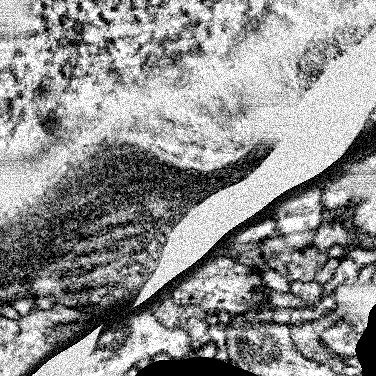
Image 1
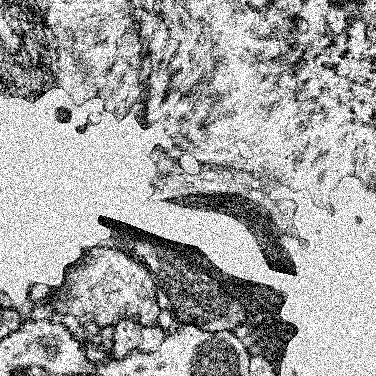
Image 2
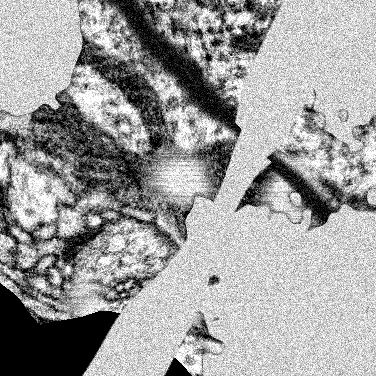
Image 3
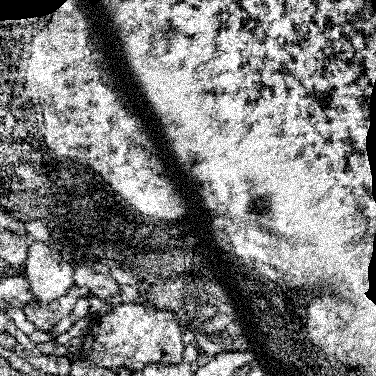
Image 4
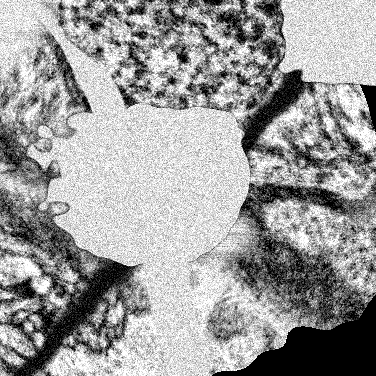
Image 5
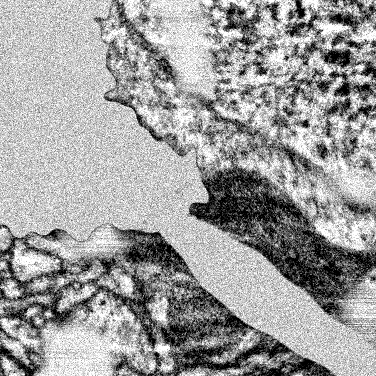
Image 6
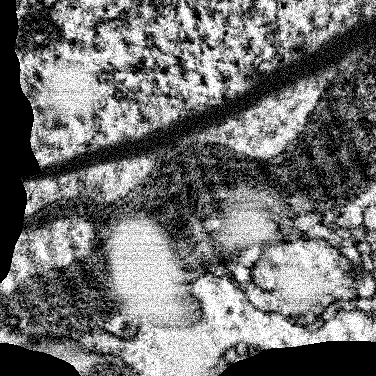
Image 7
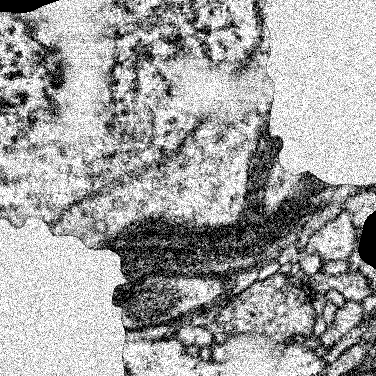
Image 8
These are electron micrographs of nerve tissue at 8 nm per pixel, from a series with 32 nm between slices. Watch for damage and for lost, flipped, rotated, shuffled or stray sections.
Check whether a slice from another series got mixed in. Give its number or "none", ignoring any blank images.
none

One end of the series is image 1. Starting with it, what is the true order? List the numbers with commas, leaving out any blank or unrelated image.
1, 4, 2, 7, 6, 5, 8, 3

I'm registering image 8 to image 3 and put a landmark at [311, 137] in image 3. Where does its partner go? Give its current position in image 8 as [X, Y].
[81, 158]

